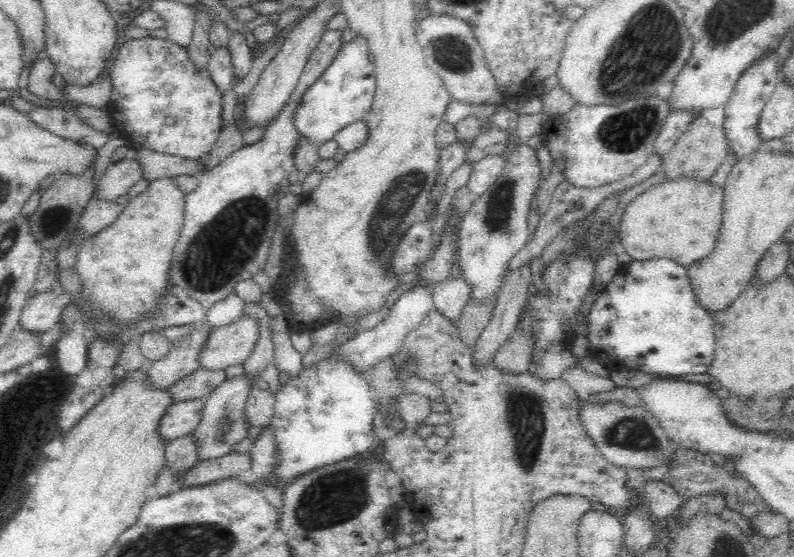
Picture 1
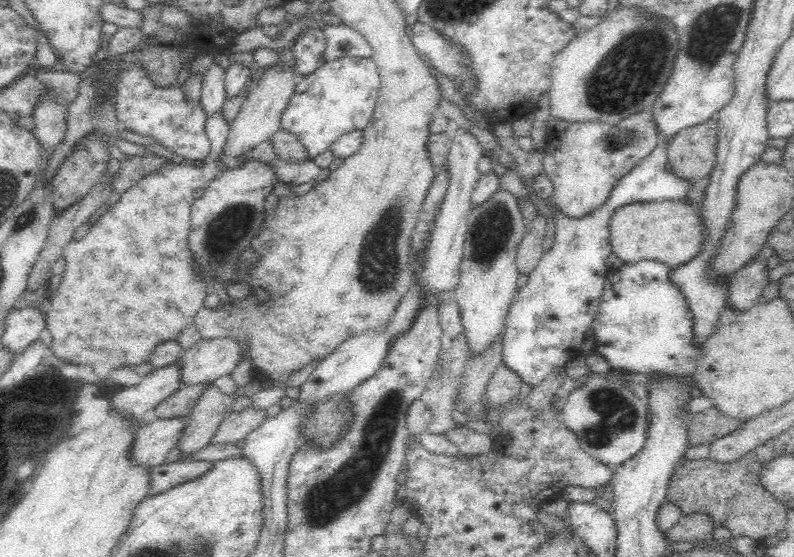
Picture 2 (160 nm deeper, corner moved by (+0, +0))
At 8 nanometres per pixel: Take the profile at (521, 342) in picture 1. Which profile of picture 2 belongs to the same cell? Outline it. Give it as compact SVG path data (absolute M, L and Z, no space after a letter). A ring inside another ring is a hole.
M503 365L496 368L494 374L489 378L489 383L482 398L482 403L487 408L500 410L506 402L516 398L522 386L522 379L513 370Z

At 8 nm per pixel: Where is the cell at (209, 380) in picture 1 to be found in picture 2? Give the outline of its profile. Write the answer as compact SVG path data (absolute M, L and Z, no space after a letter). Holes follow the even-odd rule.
M202 382L194 386L182 385L174 394L170 394L157 404L154 409L156 418L178 418L178 416L188 417L192 408L198 402L199 396L206 390L208 385L214 385L213 382Z

